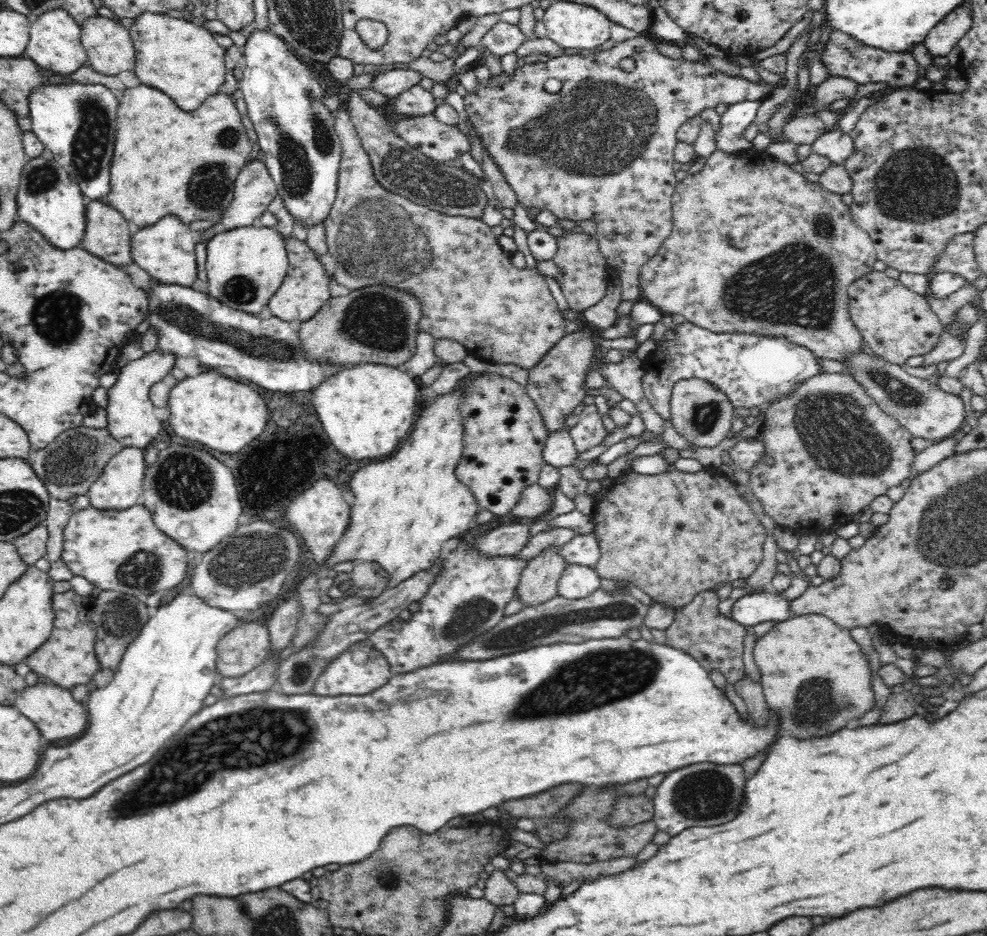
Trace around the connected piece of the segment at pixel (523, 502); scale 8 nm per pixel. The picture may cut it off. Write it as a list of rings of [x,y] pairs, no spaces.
[[[538,483],[526,486],[522,490],[520,502],[512,508],[512,514],[518,517],[537,519],[542,514],[550,512],[553,504],[553,493]]]

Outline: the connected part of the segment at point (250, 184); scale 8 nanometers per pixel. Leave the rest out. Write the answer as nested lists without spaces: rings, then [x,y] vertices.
[[[259,159],[248,160],[242,167],[242,171],[236,180],[230,206],[227,206],[225,213],[220,216],[221,219],[216,224],[197,234],[197,240],[202,240],[203,243],[207,244],[212,236],[216,236],[220,232],[226,232],[238,227],[256,225],[257,219],[264,212],[268,211],[268,205],[276,196],[277,187],[272,176],[269,174],[266,163],[261,162]]]

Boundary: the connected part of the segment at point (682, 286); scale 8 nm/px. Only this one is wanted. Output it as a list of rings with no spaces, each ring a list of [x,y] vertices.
[[[716,150],[706,160],[706,164],[693,176],[687,176],[678,183],[672,196],[673,227],[670,236],[660,246],[656,256],[641,268],[639,276],[642,299],[652,303],[663,312],[682,314],[686,320],[696,326],[712,332],[756,333],[760,336],[784,337],[794,344],[804,345],[818,358],[844,360],[848,356],[860,354],[864,348],[864,337],[852,323],[848,311],[848,286],[870,274],[877,261],[875,245],[868,232],[856,225],[852,219],[850,207],[842,201],[842,195],[825,190],[819,182],[808,182],[802,174],[795,172],[790,165],[775,161],[764,150],[749,150],[727,154]]]

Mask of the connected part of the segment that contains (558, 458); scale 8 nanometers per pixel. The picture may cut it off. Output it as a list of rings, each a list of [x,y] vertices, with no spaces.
[[[564,426],[555,430],[546,440],[542,450],[542,461],[558,468],[573,466],[582,471],[588,466],[588,461],[578,459],[578,452],[570,437],[569,427]]]

